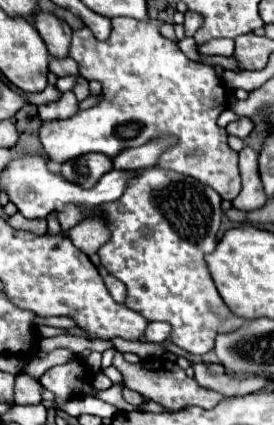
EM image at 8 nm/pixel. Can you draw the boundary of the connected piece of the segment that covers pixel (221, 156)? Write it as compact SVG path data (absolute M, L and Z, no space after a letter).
M112 19L112 35L108 41L98 41L94 35L84 27L74 31L72 45L70 45L70 57L80 65L80 75L86 79L96 79L102 83L104 99L86 111L78 111L74 117L66 121L50 121L42 123L40 127L40 141L42 147L52 163L64 165L66 161L80 157L84 153L104 153L108 157L116 157L120 151L130 147L140 147L152 137L158 135L176 135L178 143L166 151L158 165L162 169L172 169L184 175L194 177L196 181L212 187L222 199L232 201L240 193L240 175L238 175L238 153L230 149L226 137L226 129L220 129L216 125L218 115L228 109L226 89L224 83L216 77L214 69L204 63L190 61L180 47L166 39L160 33L162 21L150 19L150 21L134 21L134 19Z

